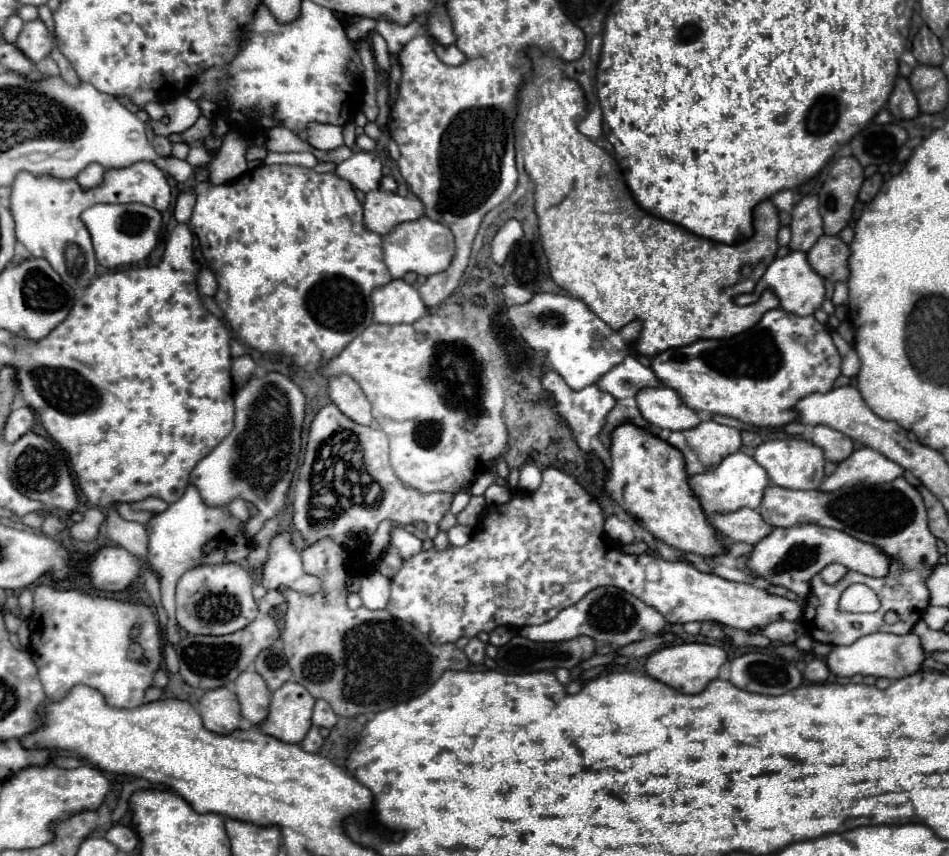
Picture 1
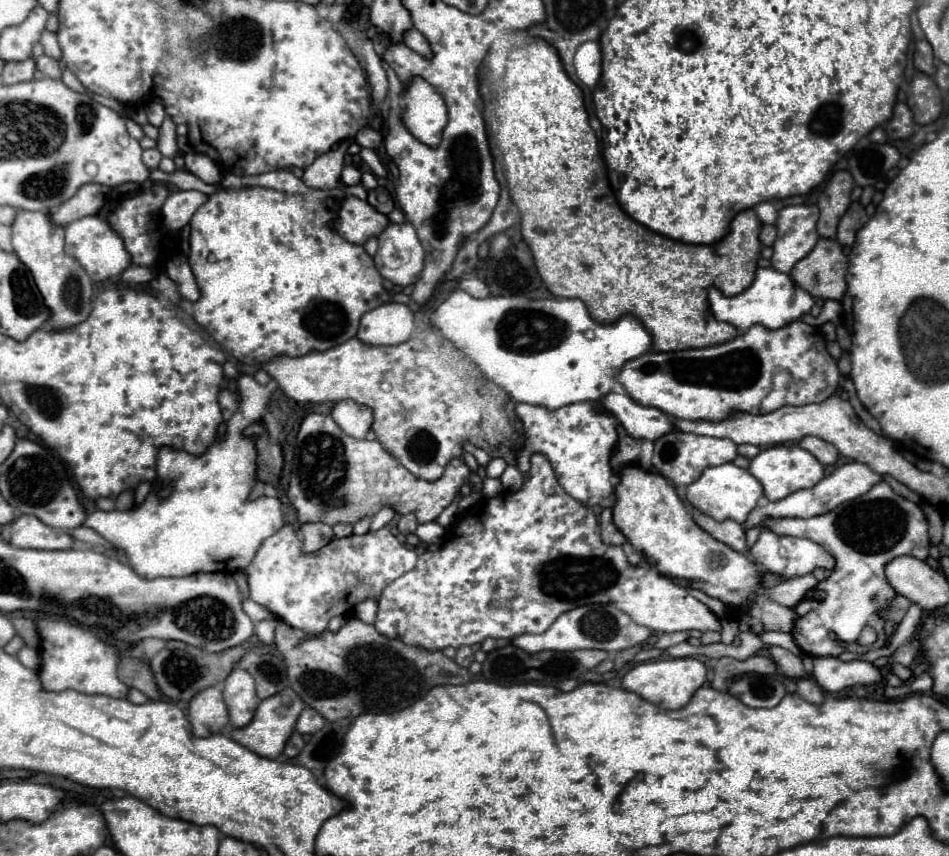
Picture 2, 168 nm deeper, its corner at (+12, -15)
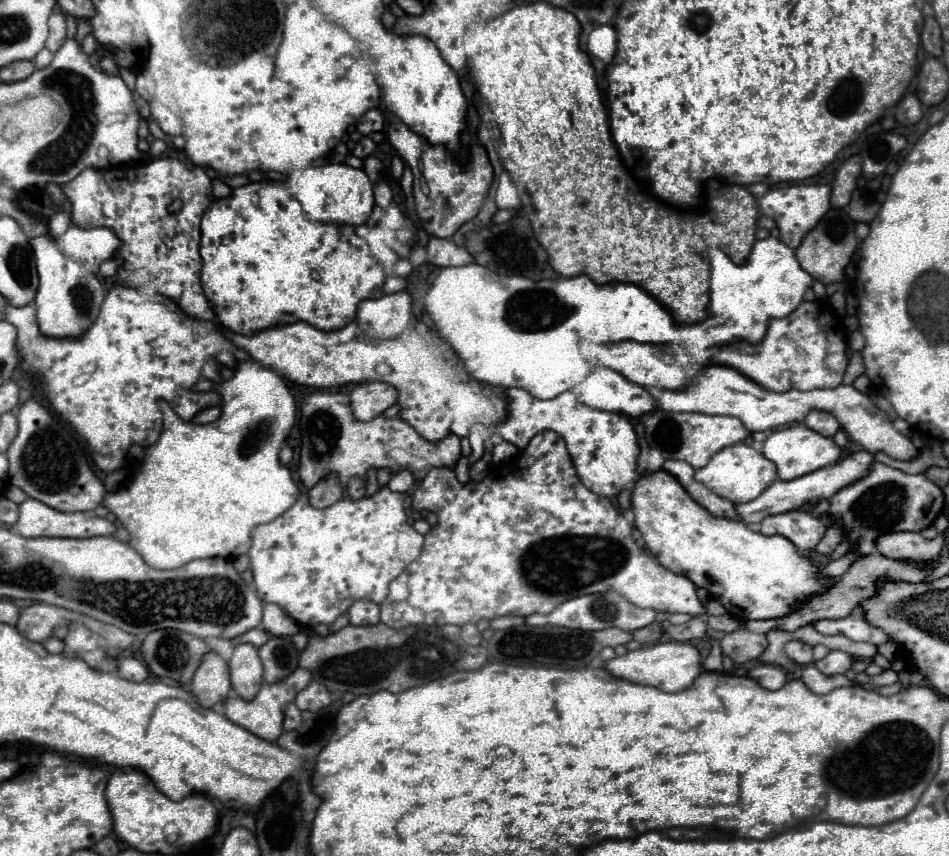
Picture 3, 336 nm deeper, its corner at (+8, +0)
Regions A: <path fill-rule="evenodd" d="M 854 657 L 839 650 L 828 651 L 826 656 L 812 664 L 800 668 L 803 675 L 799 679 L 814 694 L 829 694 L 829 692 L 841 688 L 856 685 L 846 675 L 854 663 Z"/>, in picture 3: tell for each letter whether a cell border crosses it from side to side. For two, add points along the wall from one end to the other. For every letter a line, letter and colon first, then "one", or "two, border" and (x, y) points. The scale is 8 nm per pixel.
A: two, border (814, 663), (822, 673), (841, 673), (843, 675)

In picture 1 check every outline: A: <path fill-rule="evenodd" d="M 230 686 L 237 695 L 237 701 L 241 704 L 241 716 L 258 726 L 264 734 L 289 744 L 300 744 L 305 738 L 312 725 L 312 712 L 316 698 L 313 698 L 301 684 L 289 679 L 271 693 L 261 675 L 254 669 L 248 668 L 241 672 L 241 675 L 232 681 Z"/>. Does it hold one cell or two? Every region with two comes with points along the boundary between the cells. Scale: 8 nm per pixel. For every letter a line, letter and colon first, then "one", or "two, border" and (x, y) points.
A: two, border (272, 693), (270, 695), (267, 715), (257, 725)

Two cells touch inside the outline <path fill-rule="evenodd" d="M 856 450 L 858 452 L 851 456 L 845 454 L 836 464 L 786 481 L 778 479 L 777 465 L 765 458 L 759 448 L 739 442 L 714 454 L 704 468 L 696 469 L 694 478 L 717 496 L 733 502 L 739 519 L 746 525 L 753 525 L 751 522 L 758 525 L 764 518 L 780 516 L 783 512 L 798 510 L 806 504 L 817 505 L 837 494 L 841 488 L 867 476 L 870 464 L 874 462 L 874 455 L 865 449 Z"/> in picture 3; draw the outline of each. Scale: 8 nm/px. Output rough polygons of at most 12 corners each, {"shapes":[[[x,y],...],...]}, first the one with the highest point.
{"shapes":[[[739,442],[694,478],[736,505],[778,480],[777,465]],[[859,448],[836,464],[775,480],[736,504],[748,526],[814,506],[869,474],[874,455]]]}

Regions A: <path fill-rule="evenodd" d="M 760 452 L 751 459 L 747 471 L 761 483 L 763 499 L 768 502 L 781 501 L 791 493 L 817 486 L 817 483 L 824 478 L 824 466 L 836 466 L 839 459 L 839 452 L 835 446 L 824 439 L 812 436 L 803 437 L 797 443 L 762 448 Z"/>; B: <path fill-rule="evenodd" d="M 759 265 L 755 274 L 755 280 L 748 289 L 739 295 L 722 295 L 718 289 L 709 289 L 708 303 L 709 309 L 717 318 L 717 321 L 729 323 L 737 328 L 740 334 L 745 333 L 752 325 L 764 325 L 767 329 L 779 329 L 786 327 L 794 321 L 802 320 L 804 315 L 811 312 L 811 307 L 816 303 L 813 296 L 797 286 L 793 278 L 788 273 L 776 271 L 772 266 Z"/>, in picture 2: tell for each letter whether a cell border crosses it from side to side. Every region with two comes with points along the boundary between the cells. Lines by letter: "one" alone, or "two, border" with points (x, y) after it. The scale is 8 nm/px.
A: two, border (796, 443), (810, 453), (824, 465)
B: one

